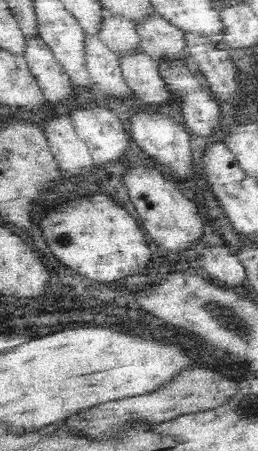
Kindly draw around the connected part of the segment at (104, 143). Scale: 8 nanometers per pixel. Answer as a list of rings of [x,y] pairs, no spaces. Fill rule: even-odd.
[[[86,106],[85,109],[84,107],[73,109],[68,116],[71,118],[78,136],[89,147],[95,166],[106,168],[108,164],[118,164],[118,162],[126,160],[126,157],[128,157],[126,154],[128,154],[128,148],[130,148],[130,144],[128,144],[130,137],[124,130],[122,121],[114,113],[108,109]]]

